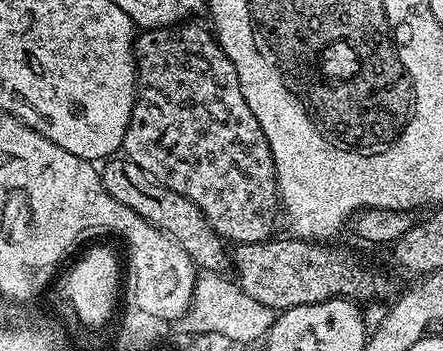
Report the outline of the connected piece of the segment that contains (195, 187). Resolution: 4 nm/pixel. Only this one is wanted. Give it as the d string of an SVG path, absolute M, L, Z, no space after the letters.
M179 22L137 33L134 42L134 62L138 65L136 95L121 151L151 179L194 202L223 241L234 246L259 244L275 235L274 223L280 220L272 150L256 114L244 102L236 66L224 54L213 31L205 23L194 23Z

